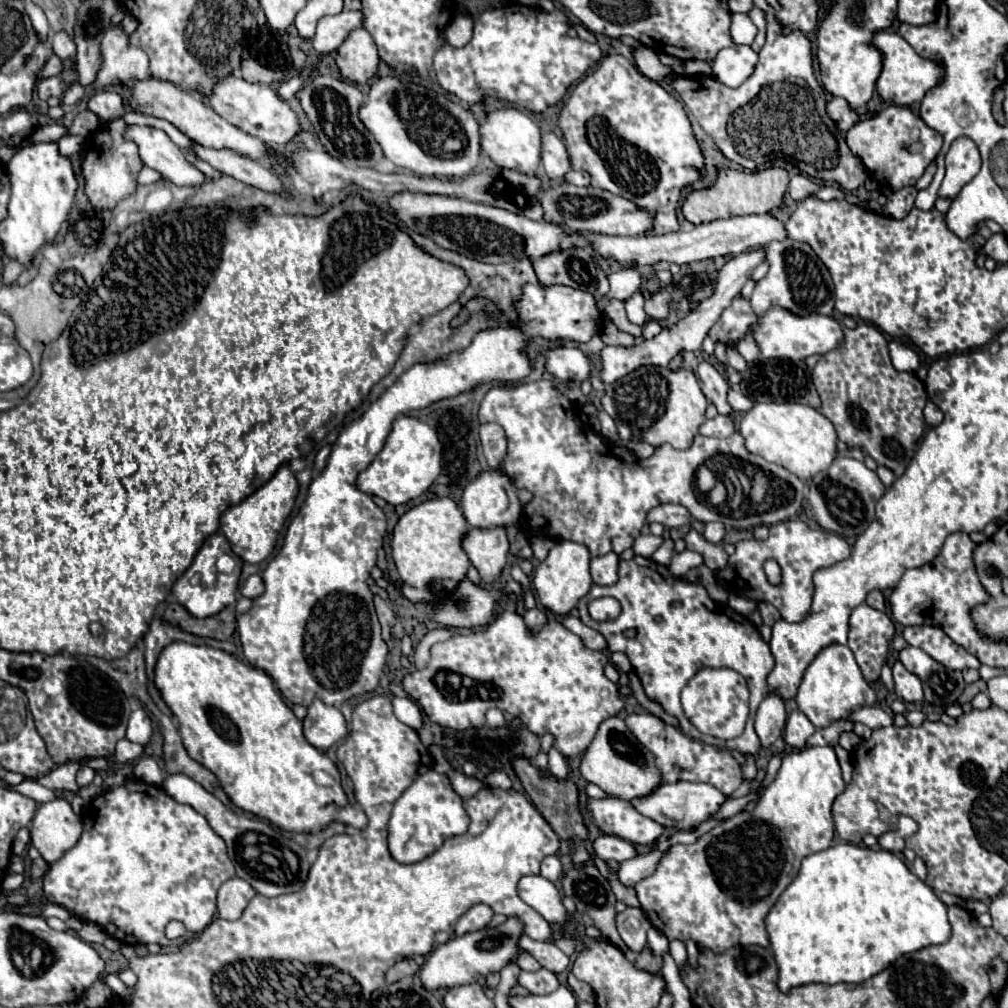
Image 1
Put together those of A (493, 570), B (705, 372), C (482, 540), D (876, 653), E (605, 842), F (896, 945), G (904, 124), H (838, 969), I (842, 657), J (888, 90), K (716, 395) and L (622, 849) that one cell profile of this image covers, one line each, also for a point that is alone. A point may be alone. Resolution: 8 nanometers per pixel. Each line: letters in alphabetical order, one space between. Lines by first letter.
A C
B K
D
E L
F H
G
I
J

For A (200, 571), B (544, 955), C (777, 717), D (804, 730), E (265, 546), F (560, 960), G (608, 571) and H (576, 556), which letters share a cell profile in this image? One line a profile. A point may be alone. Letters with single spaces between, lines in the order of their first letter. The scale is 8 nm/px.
A
B F
C
D
E
G
H

